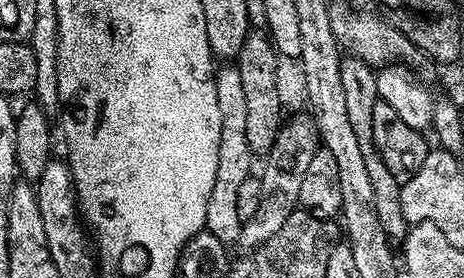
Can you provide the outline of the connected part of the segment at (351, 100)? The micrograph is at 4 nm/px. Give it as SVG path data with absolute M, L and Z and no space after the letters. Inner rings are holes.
M359 61L349 62L346 69L341 70L340 76L344 82L344 96L346 97L346 113L350 117L350 125L354 129L358 140L358 149L363 153L365 163L369 164L367 173L370 175L371 187L374 189L374 201L376 212L380 218L380 229L388 236L389 240L400 241L408 233L410 224L404 220L404 214L400 209L400 188L397 176L386 169L386 165L380 160L380 155L372 143L372 114L374 105L378 102L376 93L377 72L368 64Z

